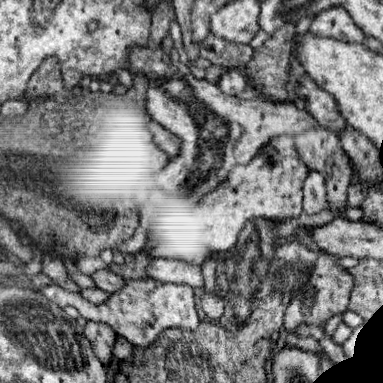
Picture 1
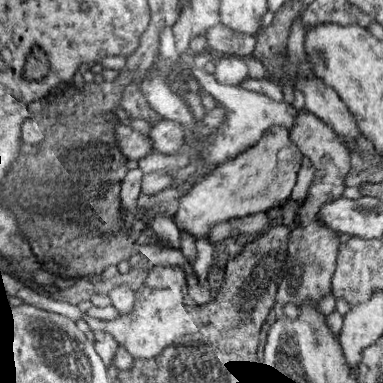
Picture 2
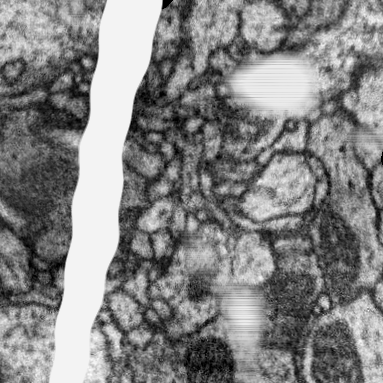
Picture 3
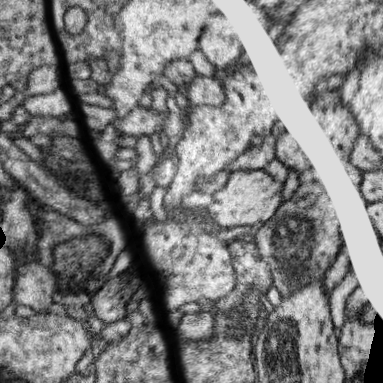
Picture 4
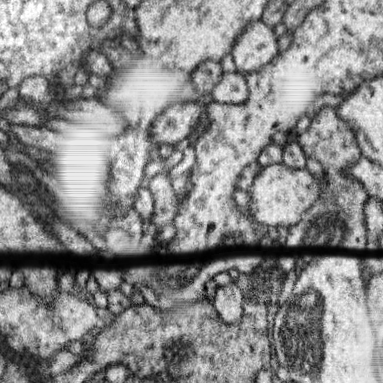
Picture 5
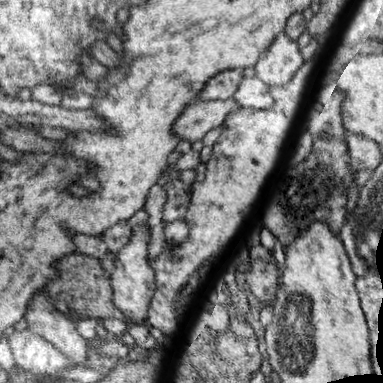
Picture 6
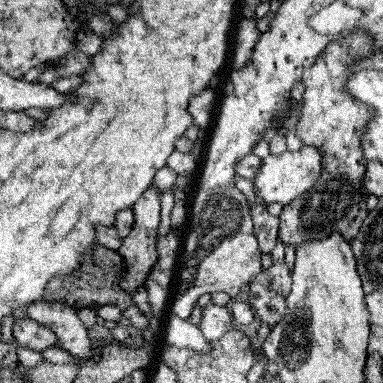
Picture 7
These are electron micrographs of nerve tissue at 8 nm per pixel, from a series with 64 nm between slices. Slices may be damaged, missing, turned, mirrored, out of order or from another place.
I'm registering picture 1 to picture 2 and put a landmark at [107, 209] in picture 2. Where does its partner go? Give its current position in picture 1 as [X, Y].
[115, 217]

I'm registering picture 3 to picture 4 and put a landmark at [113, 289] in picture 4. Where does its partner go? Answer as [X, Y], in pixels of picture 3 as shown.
[130, 289]

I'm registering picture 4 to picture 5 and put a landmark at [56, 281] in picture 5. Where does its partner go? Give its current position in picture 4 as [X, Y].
[59, 312]

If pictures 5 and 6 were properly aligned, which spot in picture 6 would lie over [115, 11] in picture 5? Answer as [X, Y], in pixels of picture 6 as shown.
[112, 25]

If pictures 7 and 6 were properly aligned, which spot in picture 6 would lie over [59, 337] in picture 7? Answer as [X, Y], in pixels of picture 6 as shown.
[57, 353]

